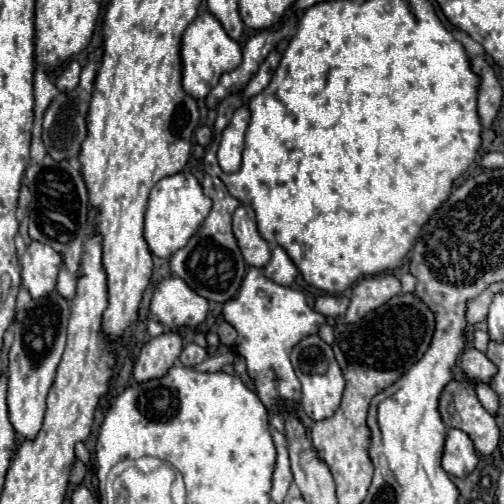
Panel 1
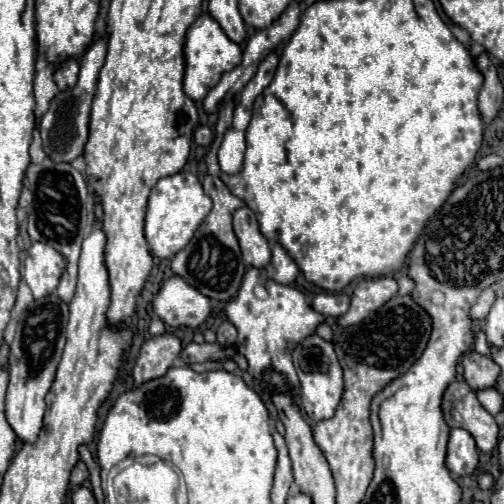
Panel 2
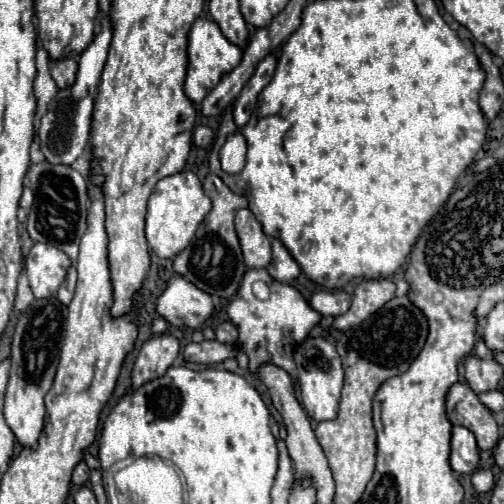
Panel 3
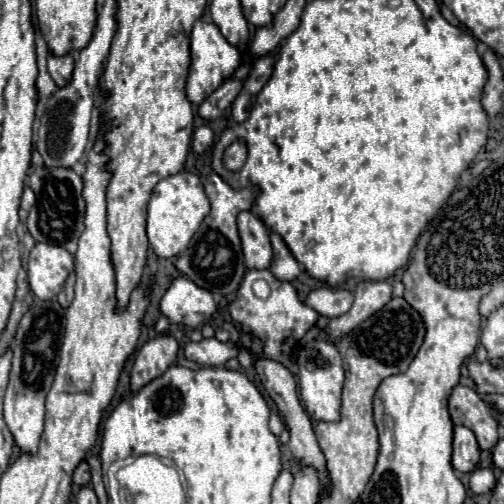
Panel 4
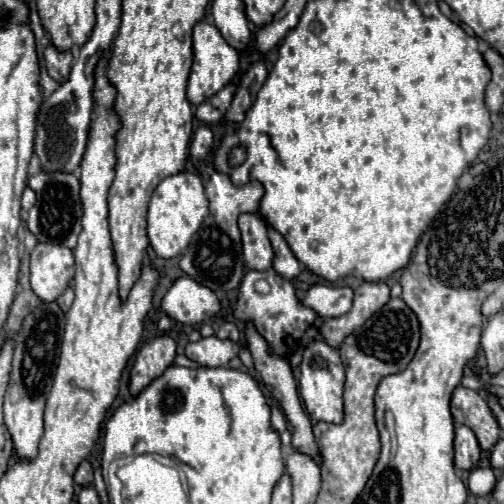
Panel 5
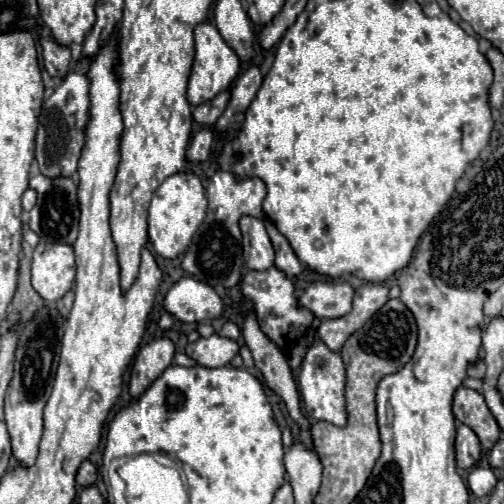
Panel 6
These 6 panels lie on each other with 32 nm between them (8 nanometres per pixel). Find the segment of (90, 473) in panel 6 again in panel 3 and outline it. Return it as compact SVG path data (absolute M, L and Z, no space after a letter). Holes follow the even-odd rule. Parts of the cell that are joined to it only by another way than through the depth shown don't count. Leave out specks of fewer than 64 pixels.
M78 462L78 466L76 466L74 472L72 472L72 484L82 486L88 478L90 478L90 474L88 474L88 466L86 466L86 462Z

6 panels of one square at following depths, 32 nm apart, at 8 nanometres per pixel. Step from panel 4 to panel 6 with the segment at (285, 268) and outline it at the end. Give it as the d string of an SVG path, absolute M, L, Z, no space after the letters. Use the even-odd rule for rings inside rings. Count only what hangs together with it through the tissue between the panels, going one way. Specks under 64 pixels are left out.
M266 222L266 228L268 228L268 236L272 240L272 246L276 250L276 260L274 260L274 266L278 270L282 270L288 278L292 276L298 276L302 272L302 264L300 260L296 258L296 254L292 252L288 240L274 228L272 222Z

